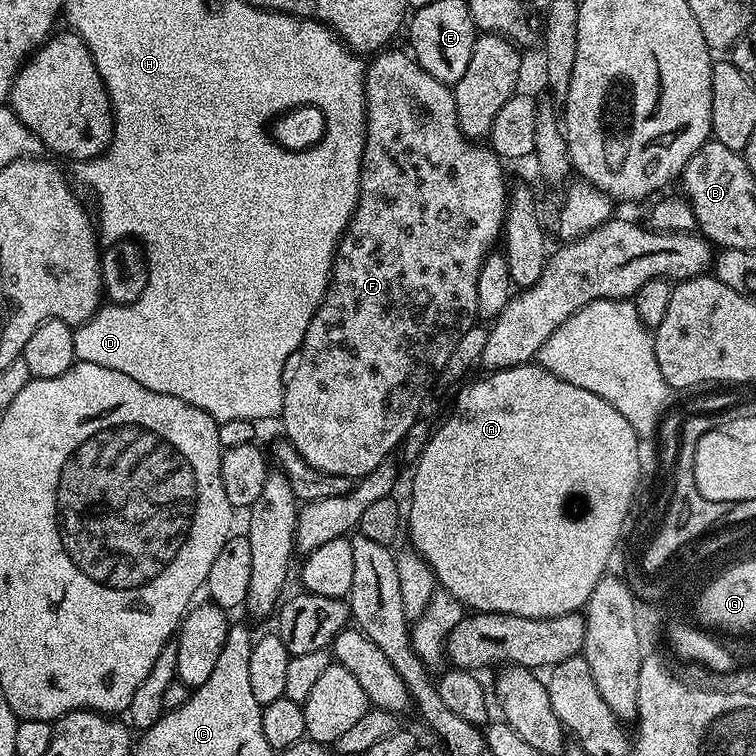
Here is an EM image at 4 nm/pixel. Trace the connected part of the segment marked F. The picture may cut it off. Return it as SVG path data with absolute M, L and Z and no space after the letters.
M384 50L379 54L373 55L367 61L366 71L364 73L364 89L366 90L366 142L364 143L364 157L362 158L363 170L360 171L360 200L356 203L356 209L352 215L352 221L348 224L344 236L340 239L340 245L336 247L336 259L332 262L332 278L328 282L328 293L324 295L324 301L318 306L318 310L314 314L314 318L310 322L310 326L306 330L306 338L300 343L300 349L294 354L290 354L290 358L284 364L284 373L282 374L282 382L284 383L284 411L282 413L282 421L284 420L283 435L294 446L294 450L298 450L298 454L302 454L302 458L311 468L317 468L319 472L326 474L338 474L339 476L350 476L359 478L370 474L370 470L374 470L378 465L385 463L389 459L388 456L400 443L404 440L404 435L408 431L415 429L418 424L416 415L420 412L420 403L424 400L424 395L428 392L428 387L439 377L440 371L446 366L446 358L450 358L450 353L453 352L454 346L458 346L458 338L462 338L462 334L466 334L466 330L473 328L477 323L478 313L478 278L480 271L484 269L484 262L488 259L492 248L497 247L498 241L502 236L504 227L504 210L506 207L506 184L504 188L504 168L501 157L497 156L492 151L491 147L482 146L483 143L473 142L469 137L465 136L458 122L458 114L456 113L456 94L449 85L438 82L438 78L434 78L430 74L426 74L426 70L422 70L422 66L417 64L415 59L407 51L392 52L393 50Z

